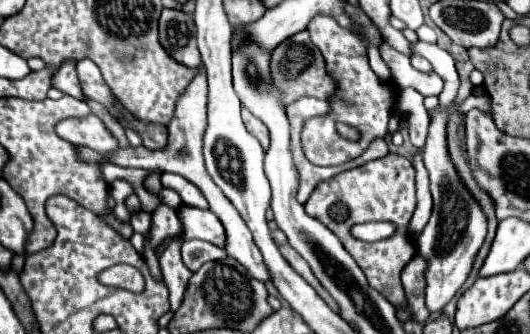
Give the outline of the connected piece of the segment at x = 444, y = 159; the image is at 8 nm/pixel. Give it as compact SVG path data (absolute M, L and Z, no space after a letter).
M454 104L448 106L448 110L440 116L436 116L430 124L430 132L428 132L428 138L426 138L426 146L424 146L424 164L430 172L430 192L432 192L432 198L434 198L434 210L432 210L432 216L430 216L430 222L426 224L426 228L422 230L420 238L416 240L416 254L422 256L428 266L426 266L426 308L430 314L434 312L442 312L444 306L454 298L454 294L458 292L458 288L464 284L464 280L468 278L468 272L472 268L472 262L474 262L474 256L478 252L478 248L482 246L484 242L484 236L486 236L486 220L484 220L484 214L480 210L480 206L474 202L474 198L468 194L468 190L464 188L464 184L460 182L450 158L448 158L448 150L446 150L446 118L454 112Z

